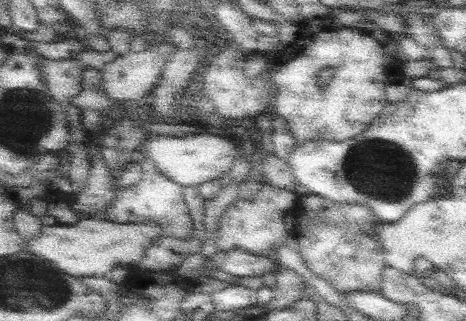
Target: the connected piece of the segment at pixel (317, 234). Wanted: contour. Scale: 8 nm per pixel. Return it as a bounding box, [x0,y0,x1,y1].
[292,192,387,295]

